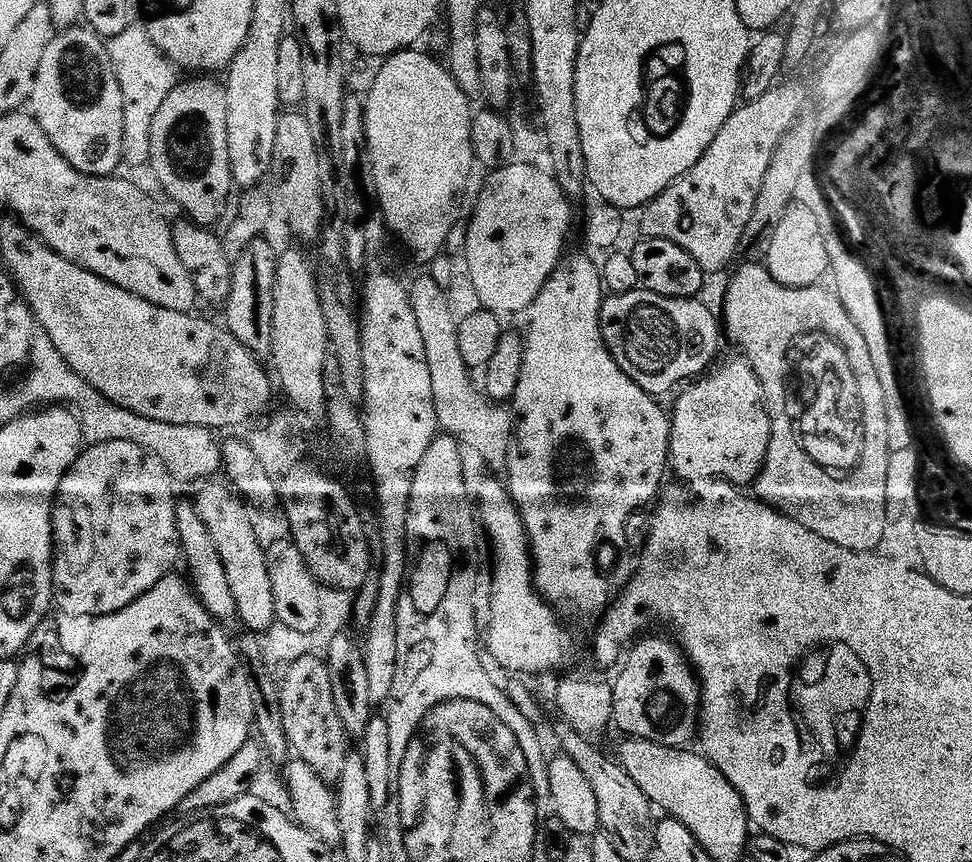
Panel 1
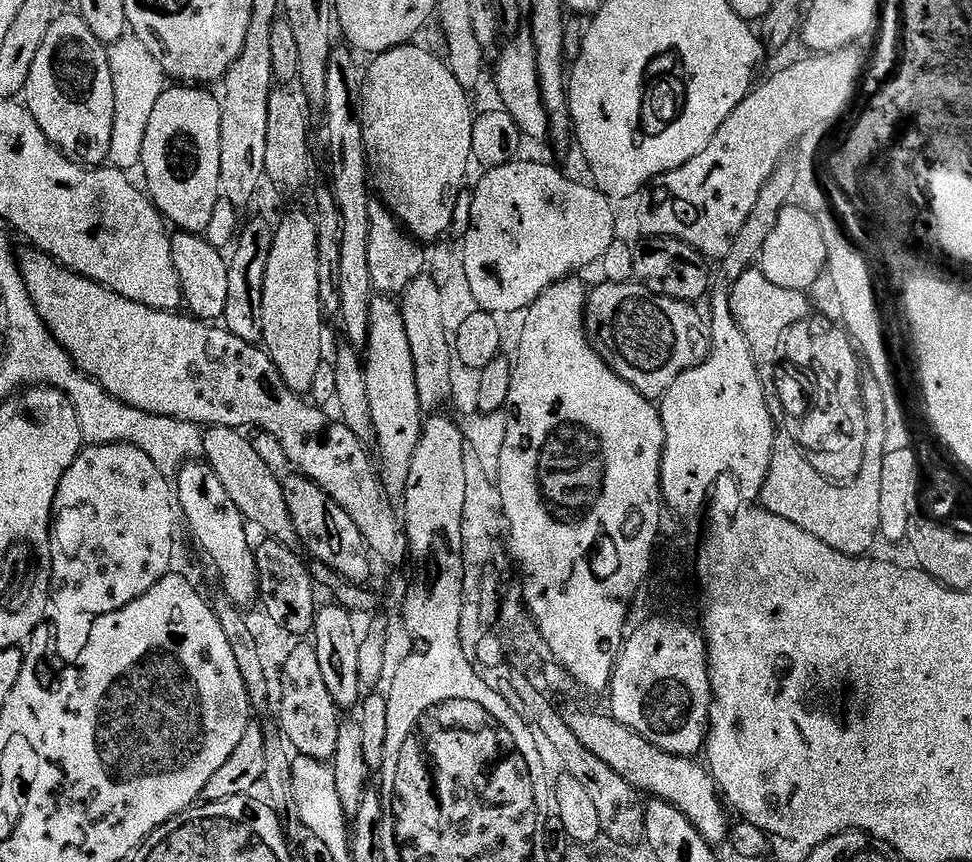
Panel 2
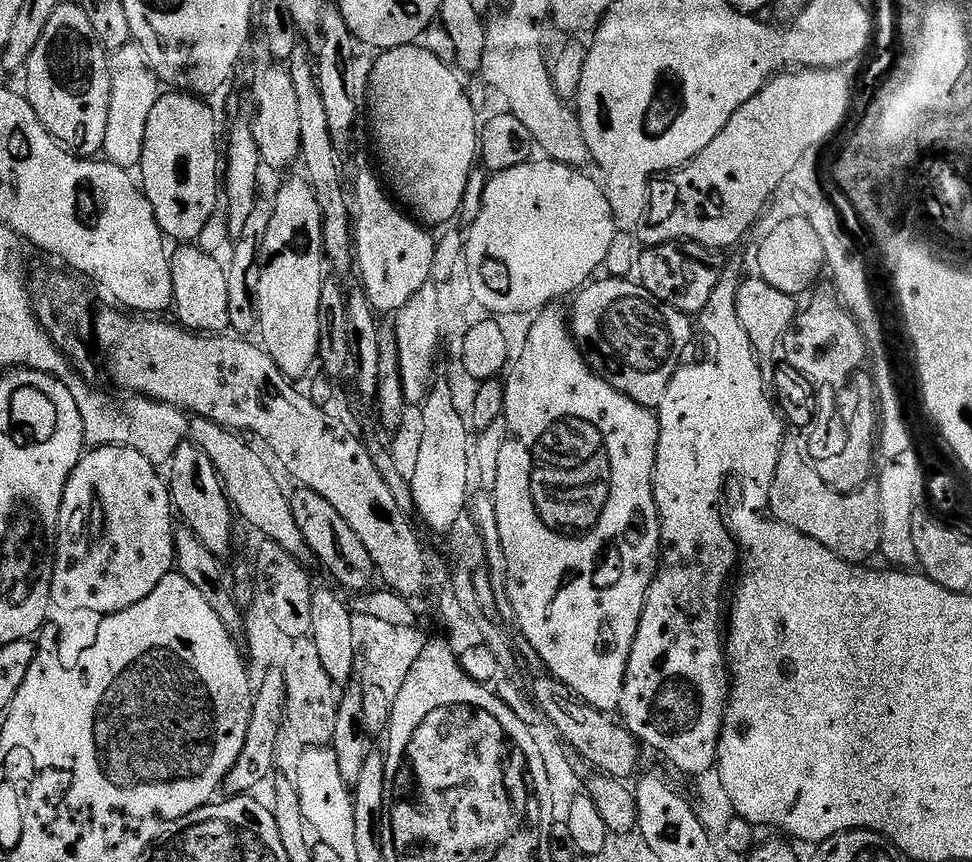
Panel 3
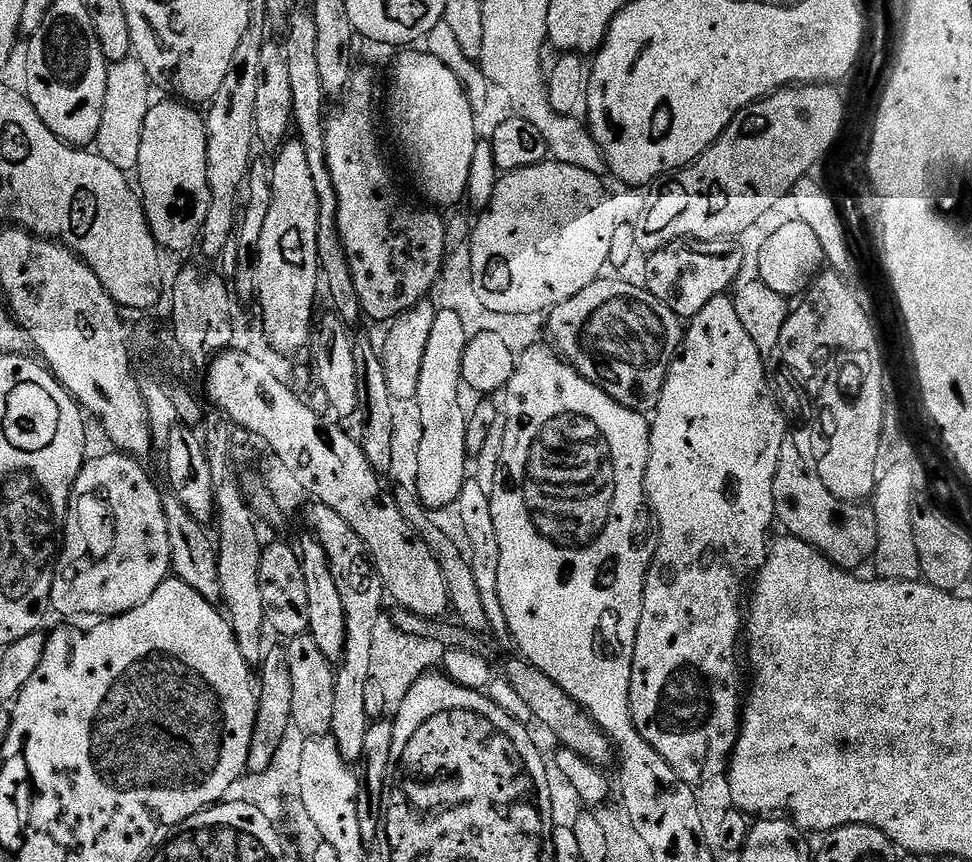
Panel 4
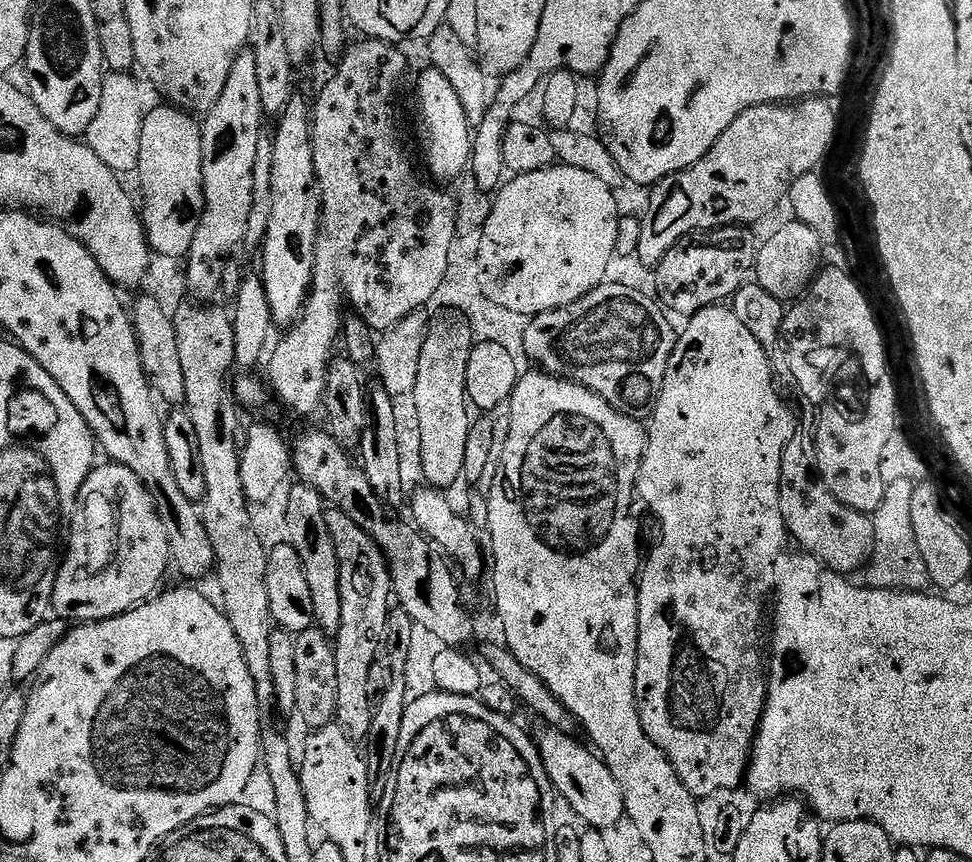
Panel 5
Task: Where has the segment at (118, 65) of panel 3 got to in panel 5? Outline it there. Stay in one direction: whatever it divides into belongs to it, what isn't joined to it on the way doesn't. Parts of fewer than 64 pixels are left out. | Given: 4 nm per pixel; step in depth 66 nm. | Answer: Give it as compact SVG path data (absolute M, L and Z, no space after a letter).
M109 71L104 78L102 102L94 122L90 122L86 143L108 169L117 174L135 173L140 166L140 139L146 115L146 107L140 101L140 88L127 72Z

